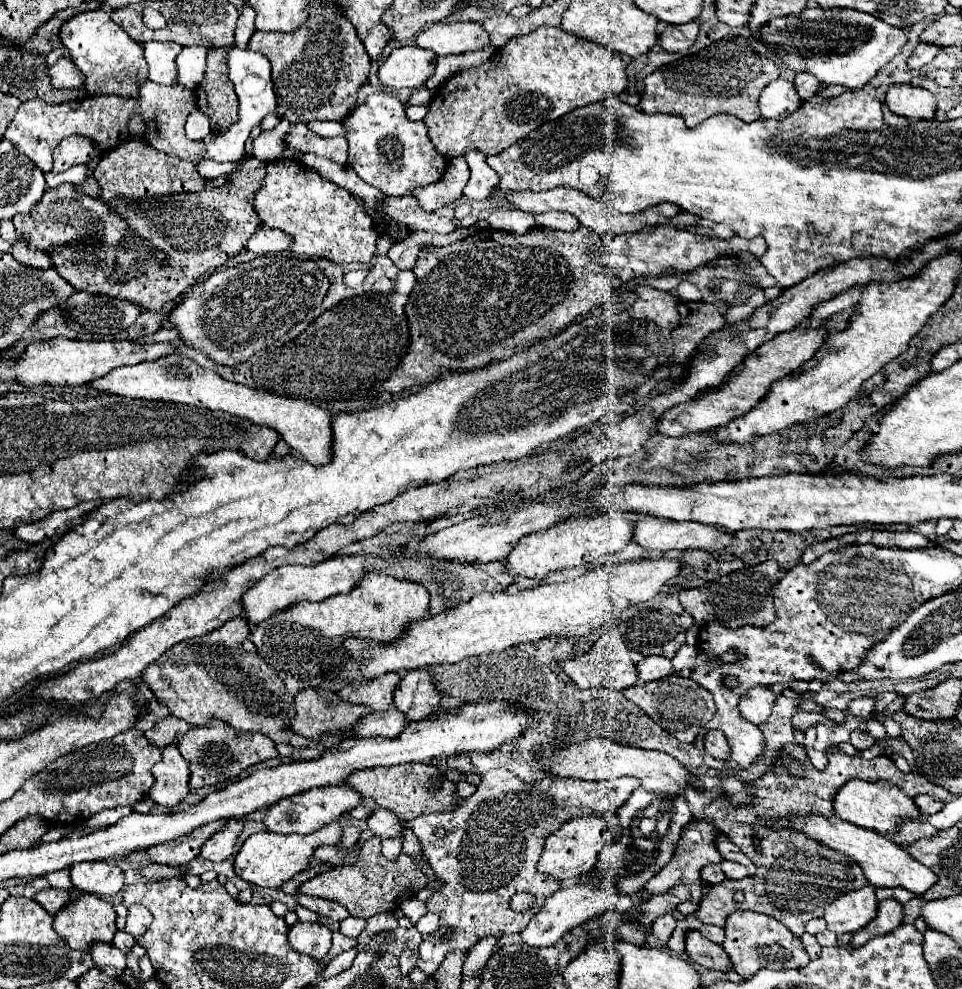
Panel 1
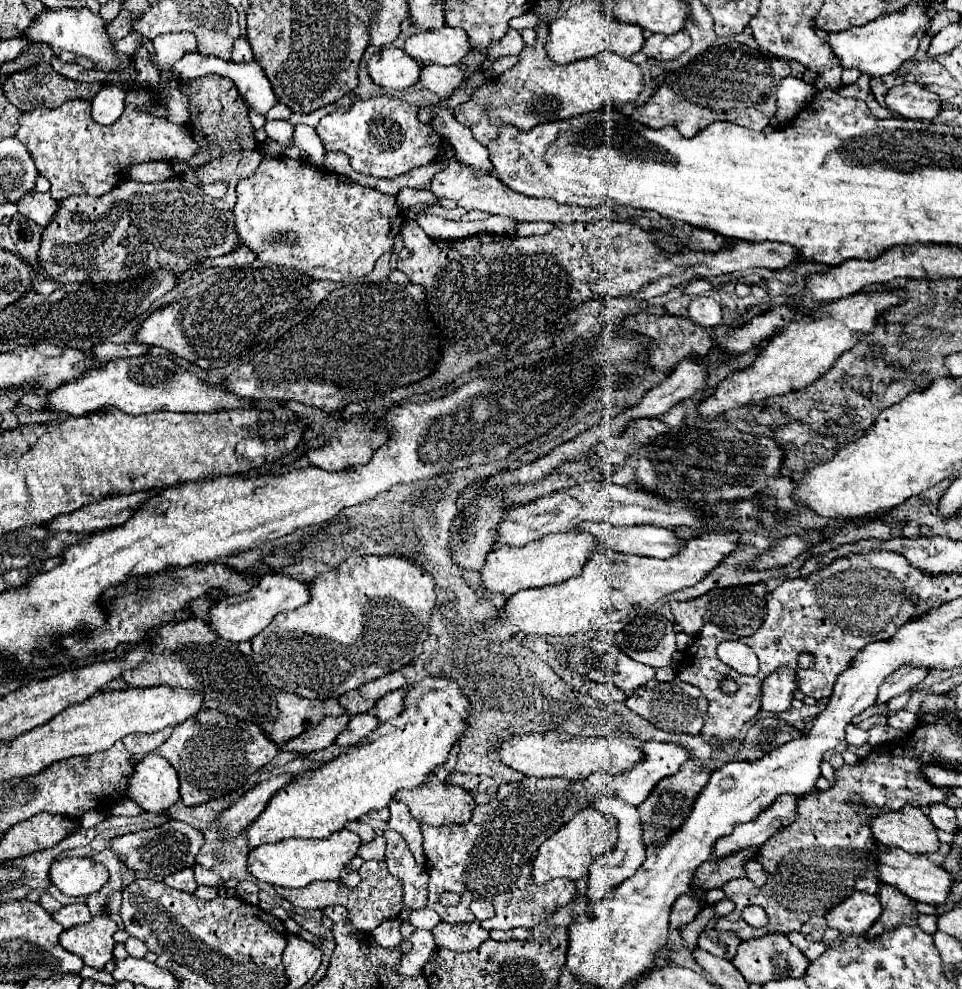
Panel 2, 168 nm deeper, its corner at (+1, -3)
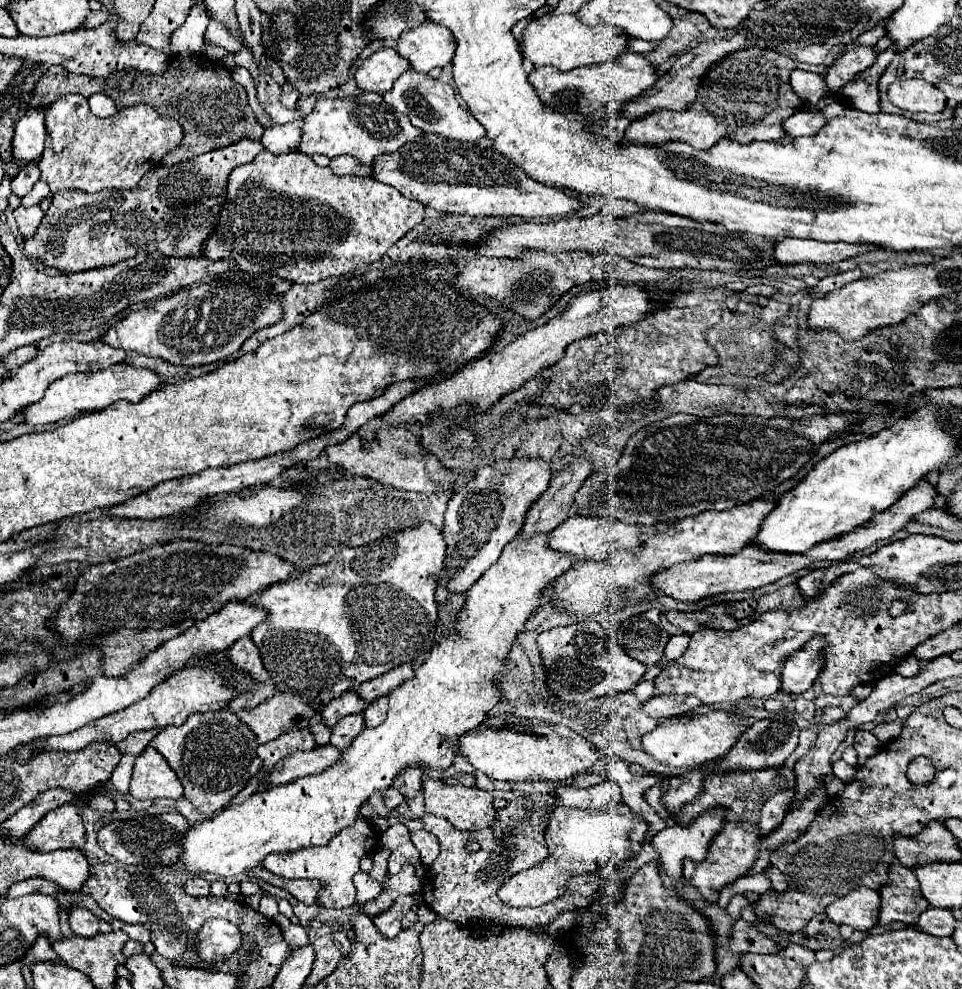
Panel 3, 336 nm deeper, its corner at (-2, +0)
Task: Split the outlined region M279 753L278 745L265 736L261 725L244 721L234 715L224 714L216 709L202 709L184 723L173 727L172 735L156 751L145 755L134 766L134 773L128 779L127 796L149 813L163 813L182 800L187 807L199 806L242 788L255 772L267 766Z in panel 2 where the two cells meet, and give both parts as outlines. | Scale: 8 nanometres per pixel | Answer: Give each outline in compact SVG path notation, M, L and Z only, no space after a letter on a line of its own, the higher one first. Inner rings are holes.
M208 708L173 727L172 735L155 752L168 760L176 770L183 804L195 807L224 799L242 788L248 777L272 762L279 749L276 743L265 736L261 725Z
M153 751L145 755L136 763L134 773L128 779L127 796L134 800L149 813L163 813L181 800L179 794L179 780L176 770L168 763L168 760Z

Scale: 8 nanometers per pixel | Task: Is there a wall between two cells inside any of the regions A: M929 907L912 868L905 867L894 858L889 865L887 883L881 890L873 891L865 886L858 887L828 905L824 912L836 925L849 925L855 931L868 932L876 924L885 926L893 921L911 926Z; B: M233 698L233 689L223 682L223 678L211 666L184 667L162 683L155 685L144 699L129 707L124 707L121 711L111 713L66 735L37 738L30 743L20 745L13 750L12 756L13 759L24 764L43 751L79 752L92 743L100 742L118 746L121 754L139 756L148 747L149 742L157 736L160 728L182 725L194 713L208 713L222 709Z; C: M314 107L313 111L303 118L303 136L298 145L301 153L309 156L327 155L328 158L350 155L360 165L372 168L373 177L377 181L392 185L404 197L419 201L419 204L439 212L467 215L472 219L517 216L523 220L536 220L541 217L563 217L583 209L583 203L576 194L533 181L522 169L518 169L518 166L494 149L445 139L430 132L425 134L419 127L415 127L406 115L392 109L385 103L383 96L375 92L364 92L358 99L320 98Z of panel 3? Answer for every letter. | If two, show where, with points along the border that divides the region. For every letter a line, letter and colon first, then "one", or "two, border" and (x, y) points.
A: two, border (878, 891), (880, 897), (877, 916), (878, 923)
B: two, border (159, 728), (135, 730), (123, 738), (118, 745)
C: two, border (425, 134), (404, 144), (394, 152), (381, 155), (372, 167)

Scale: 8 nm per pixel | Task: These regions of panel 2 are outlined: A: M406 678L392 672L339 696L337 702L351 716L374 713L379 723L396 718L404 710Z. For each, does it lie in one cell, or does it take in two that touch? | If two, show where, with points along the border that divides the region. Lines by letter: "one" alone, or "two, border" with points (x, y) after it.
A: two, border (404, 689), (399, 688), (382, 695), (373, 705), (373, 712)

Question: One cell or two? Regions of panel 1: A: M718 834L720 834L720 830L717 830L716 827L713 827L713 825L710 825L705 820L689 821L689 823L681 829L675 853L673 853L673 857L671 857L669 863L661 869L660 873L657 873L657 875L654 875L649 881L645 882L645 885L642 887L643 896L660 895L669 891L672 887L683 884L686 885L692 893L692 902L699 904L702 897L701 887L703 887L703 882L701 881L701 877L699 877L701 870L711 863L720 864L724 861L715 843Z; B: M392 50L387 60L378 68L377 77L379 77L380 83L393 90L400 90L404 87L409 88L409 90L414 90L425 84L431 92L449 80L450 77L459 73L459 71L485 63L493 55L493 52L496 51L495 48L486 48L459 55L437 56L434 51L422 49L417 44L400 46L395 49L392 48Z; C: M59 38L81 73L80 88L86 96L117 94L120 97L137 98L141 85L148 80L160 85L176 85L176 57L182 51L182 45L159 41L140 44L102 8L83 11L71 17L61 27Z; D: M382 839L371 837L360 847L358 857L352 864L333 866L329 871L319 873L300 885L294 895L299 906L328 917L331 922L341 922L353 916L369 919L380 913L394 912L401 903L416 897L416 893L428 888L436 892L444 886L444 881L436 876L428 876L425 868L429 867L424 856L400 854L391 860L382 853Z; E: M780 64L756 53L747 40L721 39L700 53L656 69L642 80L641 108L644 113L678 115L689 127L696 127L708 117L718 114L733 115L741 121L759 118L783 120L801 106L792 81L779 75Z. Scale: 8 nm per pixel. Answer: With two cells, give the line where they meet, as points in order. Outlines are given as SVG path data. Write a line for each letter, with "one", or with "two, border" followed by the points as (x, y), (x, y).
A: one
B: two, border (438, 56), (435, 59), (434, 70), (424, 83)
C: two, border (143, 44), (142, 48), (147, 64), (148, 79)
D: two, border (298, 892), (335, 900), (350, 914)
E: two, border (776, 80), (771, 81), (757, 98), (757, 108), (761, 117)

